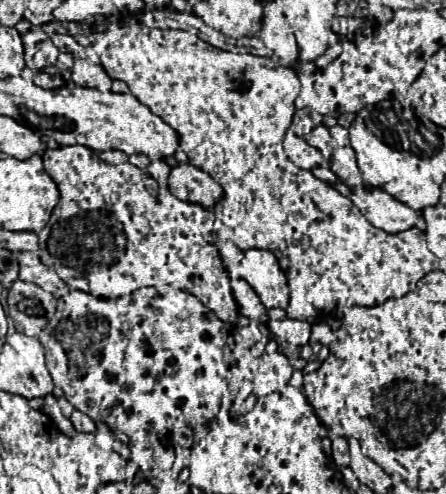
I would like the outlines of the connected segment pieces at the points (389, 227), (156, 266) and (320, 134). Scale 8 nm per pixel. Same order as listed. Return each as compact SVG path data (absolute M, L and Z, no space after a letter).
M354 188L350 198L376 228L382 228L390 234L408 230L418 222L418 214L400 198L390 196L386 190Z
M62 146L62 148L56 148L56 150L46 150L46 152L44 152L44 156L42 156L42 162L44 162L44 170L46 170L46 172L48 172L48 176L50 176L50 180L52 180L52 182L54 182L54 184L56 184L56 186L58 186L58 192L60 192L60 202L58 202L58 206L56 206L56 208L54 208L54 214L52 214L52 222L50 222L50 224L48 224L48 226L46 226L46 228L44 228L44 230L42 230L42 232L40 232L40 234L38 234L38 238L40 238L40 246L42 246L42 250L40 250L40 258L42 258L42 262L46 262L46 264L52 264L52 266L56 266L56 272L58 272L58 276L60 276L60 278L62 278L62 280L64 280L64 282L66 282L66 284L68 284L68 286L70 286L70 288L72 288L72 290L82 290L82 292L88 292L88 294L92 294L92 296L100 296L100 298L120 298L120 296L126 296L126 294L132 294L132 292L136 292L136 290L138 290L138 288L142 288L142 286L158 286L158 284L170 284L170 286L176 286L176 288L182 288L182 290L188 290L188 292L190 292L190 294L192 294L192 296L196 296L196 298L198 298L198 300L200 300L200 302L202 302L202 304L204 304L204 306L206 306L206 308L208 308L208 310L210 310L210 312L216 312L216 316L220 316L220 320L224 320L224 324L228 324L228 322L230 322L230 320L232 320L232 318L234 318L234 316L236 316L236 312L238 312L238 304L236 304L236 298L234 298L234 292L232 292L232 284L230 284L230 280L232 280L232 276L236 276L236 278L240 278L240 277L239 277L239 276L238 276L238 269L240 269L240 262L242 262L242 260L244 260L244 252L246 252L246 251L241 251L241 252L242 252L242 258L240 258L240 260L238 260L238 262L234 262L234 264L228 264L228 263L227 263L227 262L226 262L226 261L224 261L224 260L222 260L222 256L220 256L220 247L221 247L221 242L222 242L222 241L225 241L225 242L226 242L226 241L227 241L227 239L226 239L226 240L222 240L222 238L219 238L219 236L218 236L218 235L217 235L217 234L216 234L216 232L215 232L215 231L214 231L214 222L215 222L215 220L216 220L216 214L214 214L214 206L213 206L213 207L212 207L212 208L204 208L204 207L203 207L203 206L200 206L200 205L199 205L199 204L192 204L192 202L182 202L182 200L178 200L178 198L176 198L176 196L174 196L174 194L172 194L172 192L170 192L170 190L168 190L168 188L166 188L166 186L168 186L168 184L166 184L166 180L168 180L168 176L170 176L170 168L168 168L168 166L166 166L166 164L164 164L164 162L160 162L160 160L156 160L156 162L150 162L150 164L148 164L148 168L146 168L146 174L148 174L148 176L152 176L152 178L156 178L156 180L158 180L158 182L160 182L160 192L158 192L158 196L154 196L154 194L150 194L150 192L146 192L146 188L144 188L144 186L142 186L142 170L138 170L138 168L136 168L136 166L132 166L132 164L128 164L128 162L124 162L124 164L118 164L118 166L112 166L112 164L106 164L106 162L102 162L102 160L100 160L100 158L98 158L98 156L96 156L96 154L94 154L94 152L92 152L92 150L90 150L90 148L84 148L84 146Z
M320 124L320 126L316 126L308 136L306 136L306 140L312 144L312 146L316 146L316 148L326 148L328 146L328 142L330 142L330 128L328 126L324 126L324 124Z

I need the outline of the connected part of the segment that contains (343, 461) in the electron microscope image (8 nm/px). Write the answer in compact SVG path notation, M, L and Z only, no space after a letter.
M334 438L332 440L332 460L336 466L348 466L350 464L350 454L344 438Z

